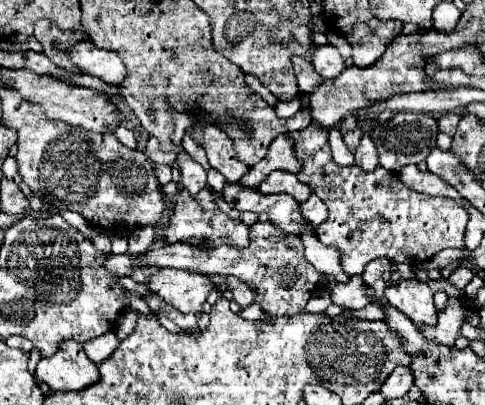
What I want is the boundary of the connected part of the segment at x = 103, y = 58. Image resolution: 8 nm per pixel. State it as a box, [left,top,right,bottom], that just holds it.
[66,41,126,85]

